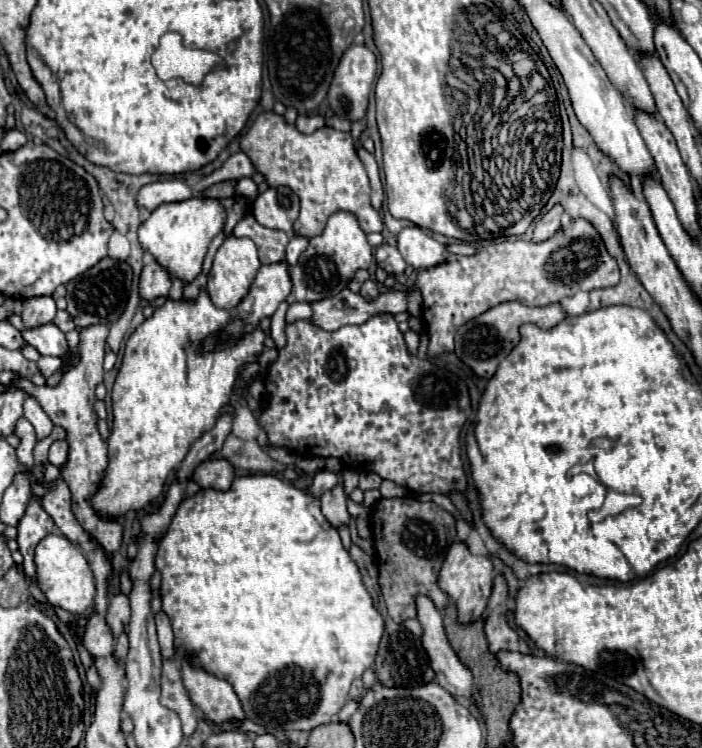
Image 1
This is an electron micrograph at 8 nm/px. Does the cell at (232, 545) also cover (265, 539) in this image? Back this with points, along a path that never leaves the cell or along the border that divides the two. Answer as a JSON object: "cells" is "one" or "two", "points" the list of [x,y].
{"cells":"one","points":[[242,534]]}

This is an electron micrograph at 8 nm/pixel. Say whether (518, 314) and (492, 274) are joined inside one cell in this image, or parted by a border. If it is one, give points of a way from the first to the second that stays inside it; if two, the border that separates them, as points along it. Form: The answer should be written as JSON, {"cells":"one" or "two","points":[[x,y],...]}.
{"cells":"two","points":[[454,351],[454,338],[457,331],[467,321],[476,319],[485,311],[501,303],[515,300],[531,307],[560,303]]}

